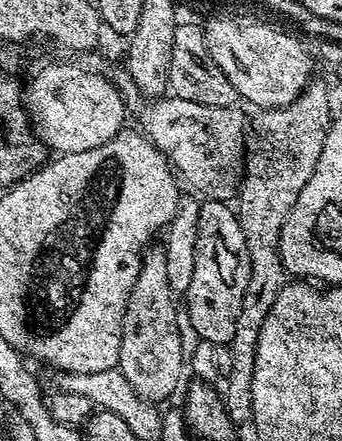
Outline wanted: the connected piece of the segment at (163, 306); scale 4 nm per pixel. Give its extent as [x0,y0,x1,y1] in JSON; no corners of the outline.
[118,246,185,405]

